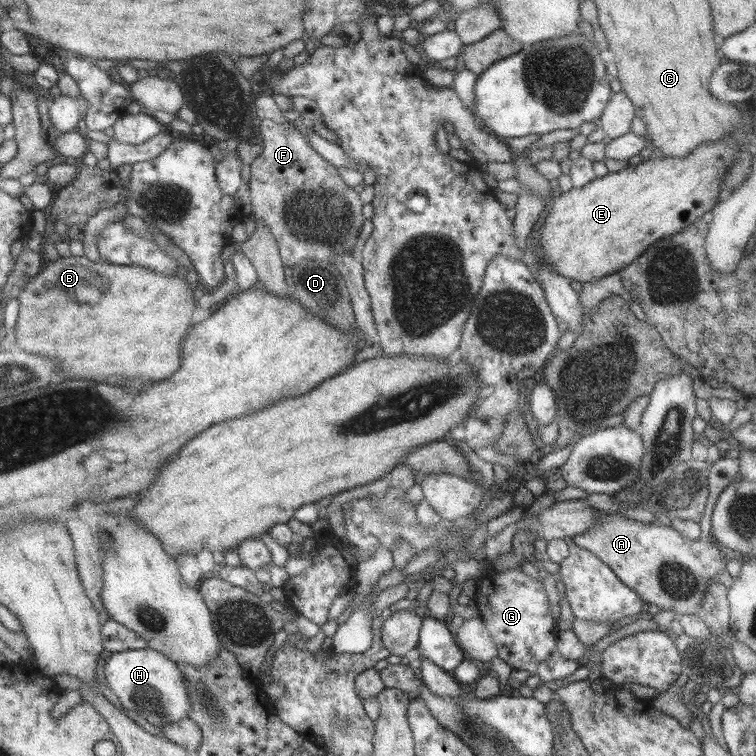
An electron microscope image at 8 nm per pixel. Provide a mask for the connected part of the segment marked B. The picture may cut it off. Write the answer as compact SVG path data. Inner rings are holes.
M60 257L55 262L49 263L45 268L25 284L16 298L18 301L18 314L14 326L15 344L25 353L43 354L49 358L55 358L59 372L65 374L65 378L107 378L107 376L123 376L123 378L139 378L146 383L165 380L173 374L180 364L180 348L183 337L191 327L191 314L195 309L194 296L188 285L171 274L159 274L153 270L141 269L139 266L111 265L105 262L87 262L84 257Z

